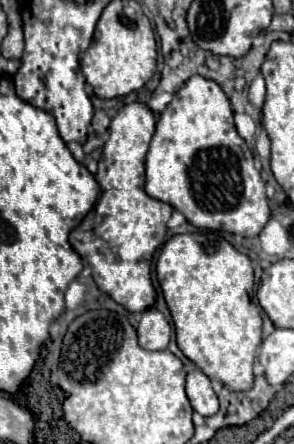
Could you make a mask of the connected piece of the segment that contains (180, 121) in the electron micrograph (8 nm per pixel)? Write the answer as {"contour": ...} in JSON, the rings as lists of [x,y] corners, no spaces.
{"contour":[[[200,75],[190,77],[156,121],[156,133],[146,155],[144,191],[152,199],[172,205],[198,229],[214,229],[236,233],[242,237],[256,237],[270,219],[270,207],[266,199],[264,181],[260,179],[258,169],[254,169],[252,151],[248,149],[246,141],[236,133],[232,115],[234,113],[230,101],[218,83]]]}

